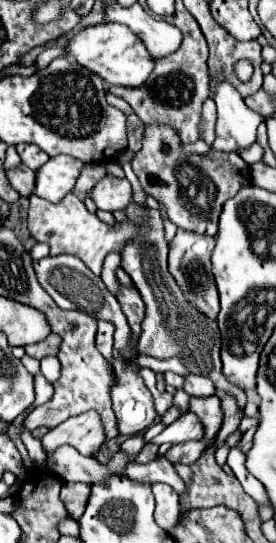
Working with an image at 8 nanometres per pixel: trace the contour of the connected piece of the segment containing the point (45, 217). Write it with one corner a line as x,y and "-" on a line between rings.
32,194
30,208
28,208
28,230
36,242
44,242
50,246
52,256
72,254
72,256
80,258
96,276
100,274
104,256
108,252
120,252
124,242
130,240
132,236
136,236
136,228
130,224
120,222
114,226
106,226
104,222
100,222
98,216
90,214
86,210
84,202
74,194
64,196
58,204
48,204
46,200

